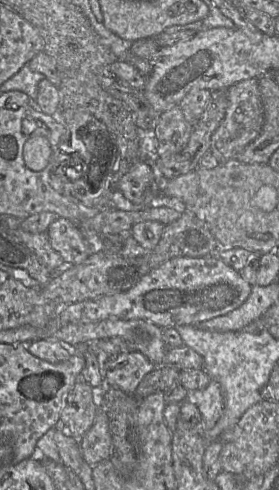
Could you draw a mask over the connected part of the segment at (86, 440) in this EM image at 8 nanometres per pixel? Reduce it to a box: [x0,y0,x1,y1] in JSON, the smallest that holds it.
[78,409,112,467]

